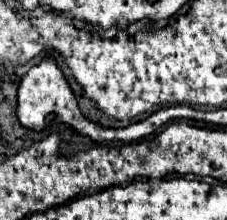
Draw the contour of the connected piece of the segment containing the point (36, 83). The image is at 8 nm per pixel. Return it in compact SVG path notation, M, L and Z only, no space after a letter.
M43 59L37 67L33 67L21 79L17 119L25 129L33 129L33 131L43 131L51 123L63 123L63 125L71 127L73 131L77 131L79 135L89 137L95 143L105 143L105 141L115 141L115 139L117 141L137 141L143 135L149 135L155 131L155 127L151 127L151 123L147 123L147 121L139 121L139 123L133 123L133 125L121 127L121 129L105 129L105 127L99 127L99 125L87 121L77 107L77 99L71 93L67 79L63 77L63 73L59 71L59 67L55 65L53 59Z

